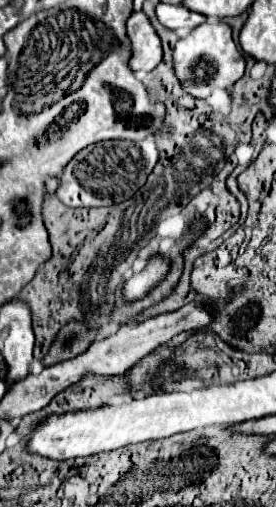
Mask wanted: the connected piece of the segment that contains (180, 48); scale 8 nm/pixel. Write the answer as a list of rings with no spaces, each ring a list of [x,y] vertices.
[[[209,17],[205,23],[195,27],[187,37],[179,39],[173,47],[173,71],[183,87],[183,91],[195,99],[209,97],[215,89],[233,87],[245,71],[245,59],[237,51],[231,37],[231,27],[223,19]]]

